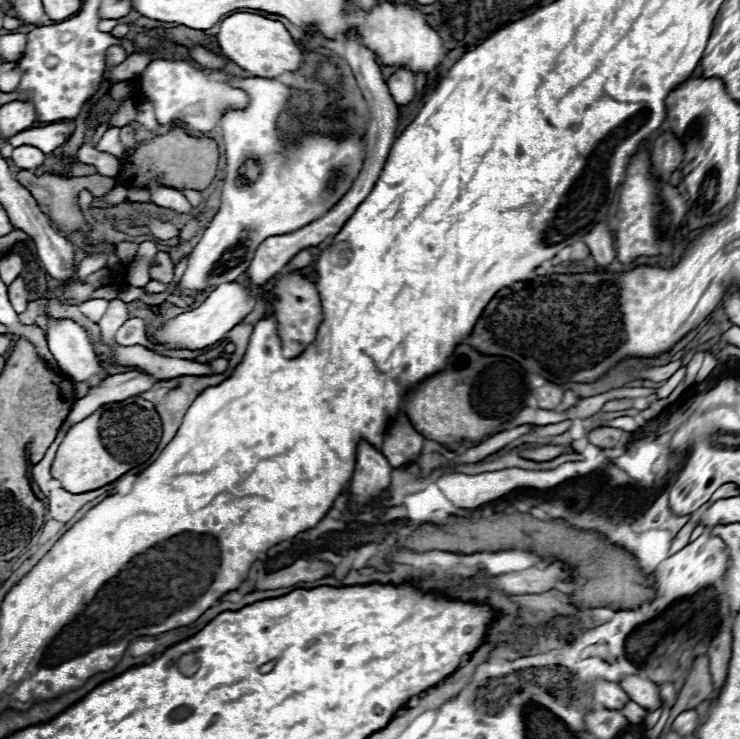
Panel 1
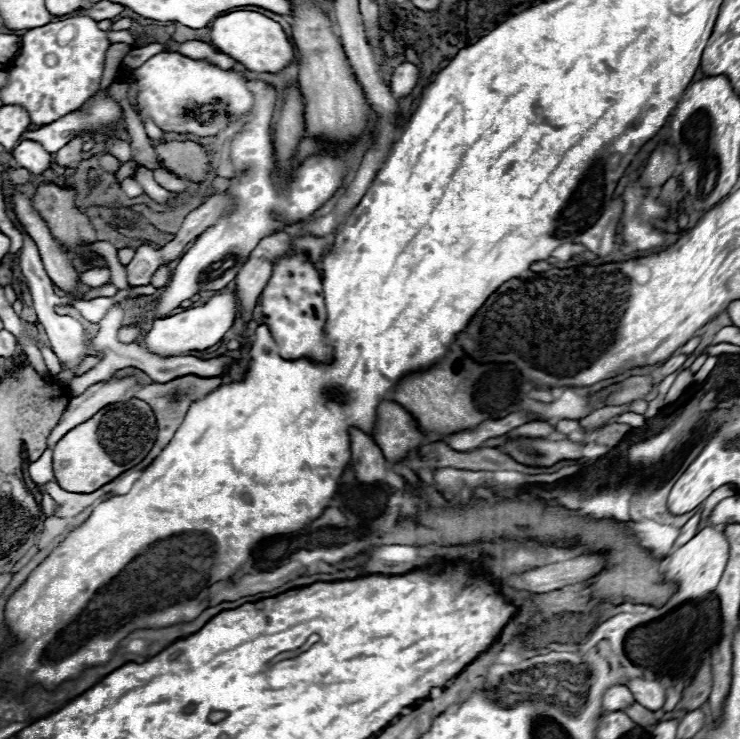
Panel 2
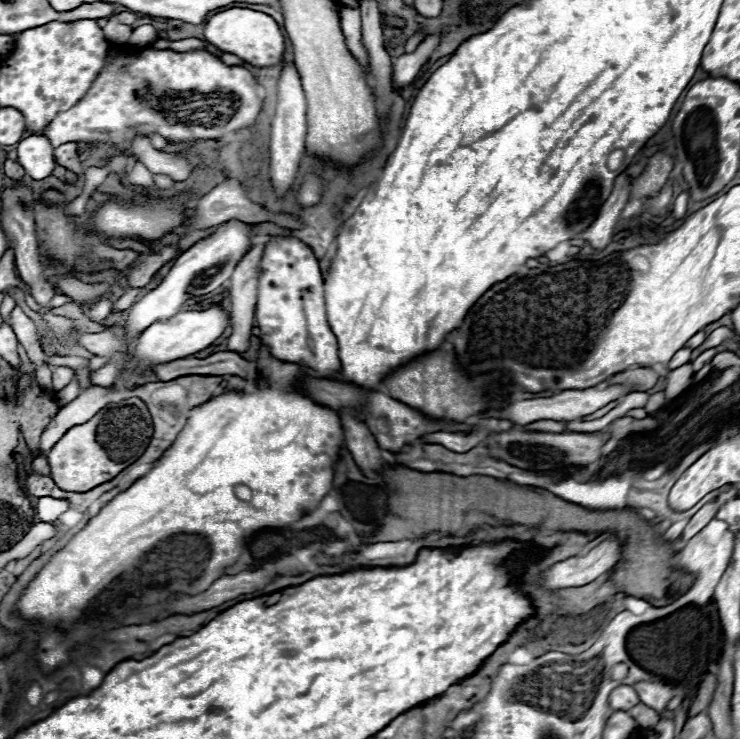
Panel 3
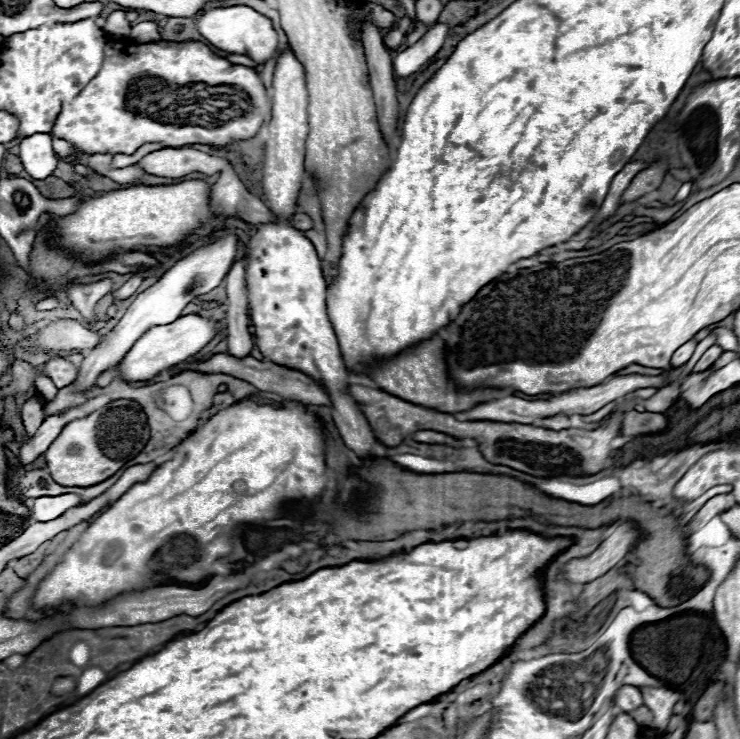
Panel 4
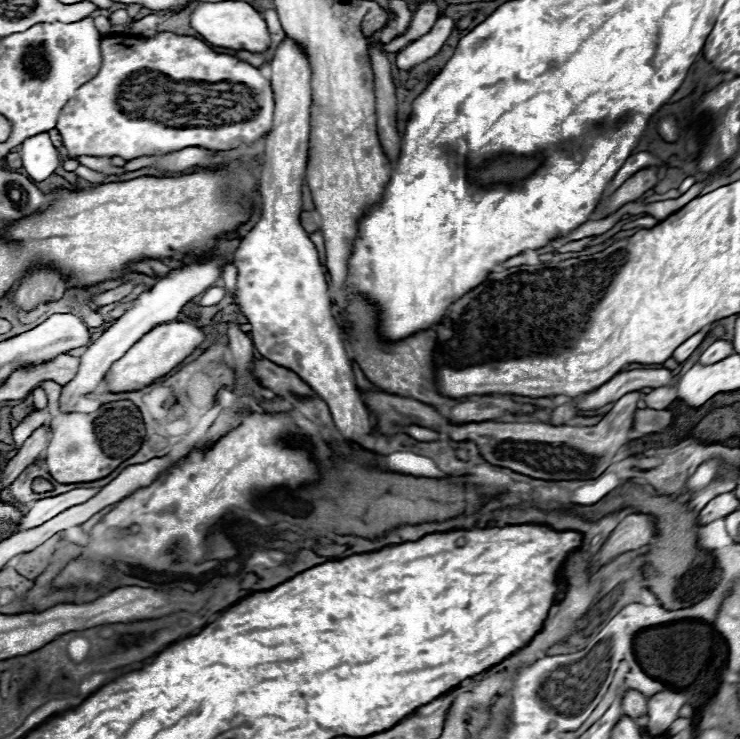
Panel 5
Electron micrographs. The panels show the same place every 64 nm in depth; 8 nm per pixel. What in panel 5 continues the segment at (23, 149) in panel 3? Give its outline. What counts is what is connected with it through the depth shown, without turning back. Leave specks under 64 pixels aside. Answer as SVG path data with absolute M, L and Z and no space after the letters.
M46 132L28 138L22 144L20 154L24 160L24 170L34 182L46 180L50 174L54 174L60 164L60 152L54 148Z

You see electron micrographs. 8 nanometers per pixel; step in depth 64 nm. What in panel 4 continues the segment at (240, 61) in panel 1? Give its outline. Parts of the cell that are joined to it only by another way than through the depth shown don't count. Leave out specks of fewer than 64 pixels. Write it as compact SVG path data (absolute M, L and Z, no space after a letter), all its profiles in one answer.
M220 6L220 8L204 8L198 18L196 26L200 34L216 48L226 50L230 54L246 54L258 64L264 64L278 52L278 34L272 28L270 20L250 6Z

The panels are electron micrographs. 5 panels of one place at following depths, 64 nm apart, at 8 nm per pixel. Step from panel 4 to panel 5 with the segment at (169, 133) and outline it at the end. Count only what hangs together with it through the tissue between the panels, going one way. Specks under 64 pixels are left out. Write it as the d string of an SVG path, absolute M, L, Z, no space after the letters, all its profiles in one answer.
M156 32L154 36L108 36L102 40L100 44L102 50L102 68L100 72L86 82L84 86L80 86L80 90L76 92L76 96L72 100L66 102L66 106L60 110L58 114L58 122L56 128L62 136L62 144L68 152L70 158L78 158L78 156L98 156L98 158L112 158L112 156L120 156L124 160L134 160L134 158L142 158L142 156L154 156L154 154L168 154L168 152L176 152L188 146L202 146L206 150L218 152L218 150L232 150L238 148L240 144L250 144L254 140L258 140L260 136L268 134L272 130L272 112L274 112L274 94L272 94L272 86L270 80L264 78L264 72L248 62L238 60L236 56L230 54L218 54L214 52L206 42L192 38L192 36L180 36L174 32Z

